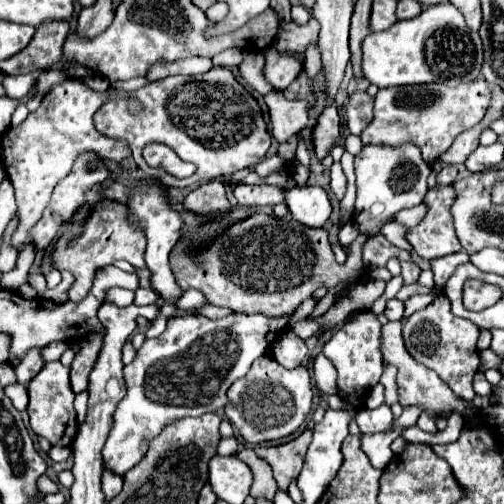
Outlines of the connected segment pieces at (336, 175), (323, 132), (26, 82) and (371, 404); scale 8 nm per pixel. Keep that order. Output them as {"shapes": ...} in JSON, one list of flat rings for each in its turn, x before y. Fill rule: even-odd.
{"shapes":[[[333,163,333,167,331,167,331,189,335,191,337,199,341,201,345,195,345,189,347,189,347,177,341,169,341,163]],[[331,105,327,107,321,117,319,117,319,123,317,123,317,129,313,133,313,145,315,145,315,153,319,159,325,159,329,155,329,151,333,149,333,145,337,143,337,139,341,137,341,131,339,131,339,113,337,113,337,107]],[[31,73,31,75,15,75,15,77,5,77,3,87,7,91,7,97,11,99,23,99,29,91,29,87,33,85,33,81,39,77,39,73]],[[377,383,375,387,371,387,371,391,367,393,367,399,365,399,365,407,367,409,377,409,381,403,383,403,383,385]]]}

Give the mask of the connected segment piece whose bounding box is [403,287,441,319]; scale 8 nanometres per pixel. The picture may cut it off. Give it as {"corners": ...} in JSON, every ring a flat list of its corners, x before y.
{"corners":[[435,287,431,293,425,293,425,295,415,295,415,297,407,299,407,301,405,301,405,313,403,313,403,319,407,319,409,315,413,315,415,311,419,311,419,309,427,307,427,305,429,305,429,303,433,303,439,295,441,295,441,289,439,289,439,287]]}

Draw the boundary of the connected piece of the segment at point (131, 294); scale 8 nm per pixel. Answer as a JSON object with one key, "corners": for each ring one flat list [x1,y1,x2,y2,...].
{"corners":[[111,289,105,301,109,301,109,303,115,301,117,305,127,307,129,303,133,303,133,299,135,299,135,291,129,291,129,289]]}

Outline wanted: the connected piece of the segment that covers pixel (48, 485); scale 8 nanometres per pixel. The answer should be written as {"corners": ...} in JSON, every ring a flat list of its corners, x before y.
{"corners":[[43,473,43,475,41,475,41,479,37,481,37,485,39,485,37,489,39,489,39,491,43,491,43,495,49,495,49,493,57,493,57,491,59,491,57,483,55,483,55,481,51,481,51,477,49,477,47,473]]}

